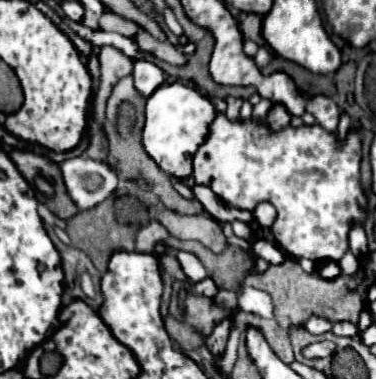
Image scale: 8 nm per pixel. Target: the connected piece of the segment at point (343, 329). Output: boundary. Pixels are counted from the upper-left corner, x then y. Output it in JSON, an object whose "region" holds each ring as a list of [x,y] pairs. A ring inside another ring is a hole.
{"region":[[[333,324],[331,332],[333,332],[333,334],[337,334],[337,336],[353,338],[353,336],[357,336],[357,334],[359,334],[359,328],[357,328],[357,326],[353,326],[353,324]]]}

